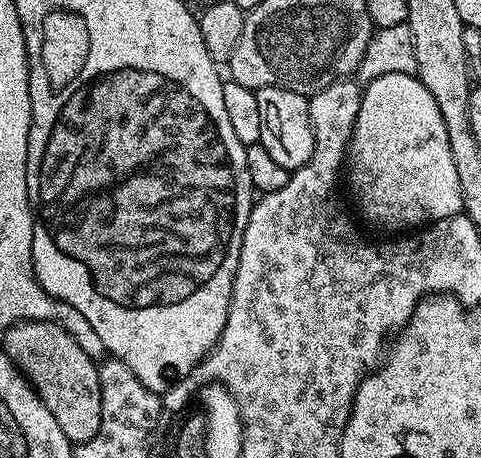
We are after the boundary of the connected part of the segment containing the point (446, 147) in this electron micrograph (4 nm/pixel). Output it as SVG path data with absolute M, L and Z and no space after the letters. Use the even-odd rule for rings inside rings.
M392 73L379 75L379 79L368 82L364 86L359 115L355 119L353 134L347 150L347 181L349 177L349 193L357 200L357 209L373 225L386 229L386 234L393 235L398 231L417 231L426 225L431 225L439 219L454 217L463 210L463 191L459 191L459 175L455 171L455 158L451 155L451 143L447 143L447 127L443 127L443 115L439 115L439 107L435 99L431 99L431 91L423 87L423 83L412 73Z

